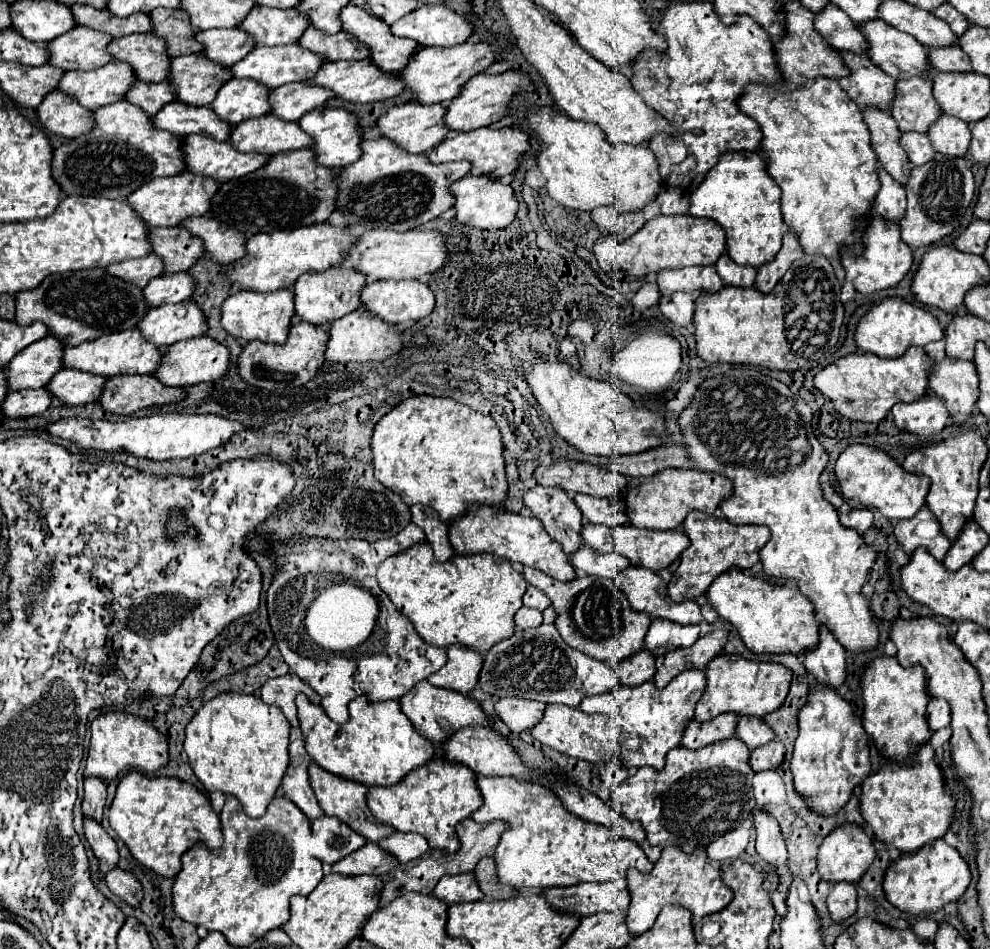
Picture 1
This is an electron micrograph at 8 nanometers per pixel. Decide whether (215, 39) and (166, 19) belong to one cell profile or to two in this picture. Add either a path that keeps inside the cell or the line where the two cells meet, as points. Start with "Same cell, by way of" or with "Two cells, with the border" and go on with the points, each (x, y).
Two cells, with the border (197, 31), (197, 36), (195, 37), (195, 39), (198, 42), (200, 42), (200, 44), (204, 45), (203, 53)

